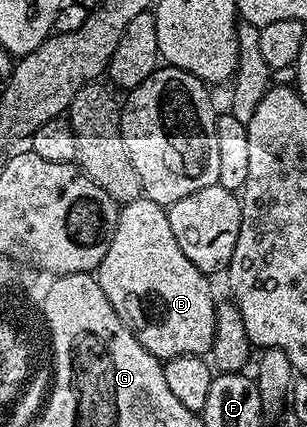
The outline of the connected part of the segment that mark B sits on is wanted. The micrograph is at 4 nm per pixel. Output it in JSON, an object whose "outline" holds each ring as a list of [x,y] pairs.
{"outline":[[[144,197],[124,204],[118,210],[113,239],[95,278],[115,313],[155,358],[164,361],[211,352],[217,309],[212,282],[179,249],[166,208]]]}

